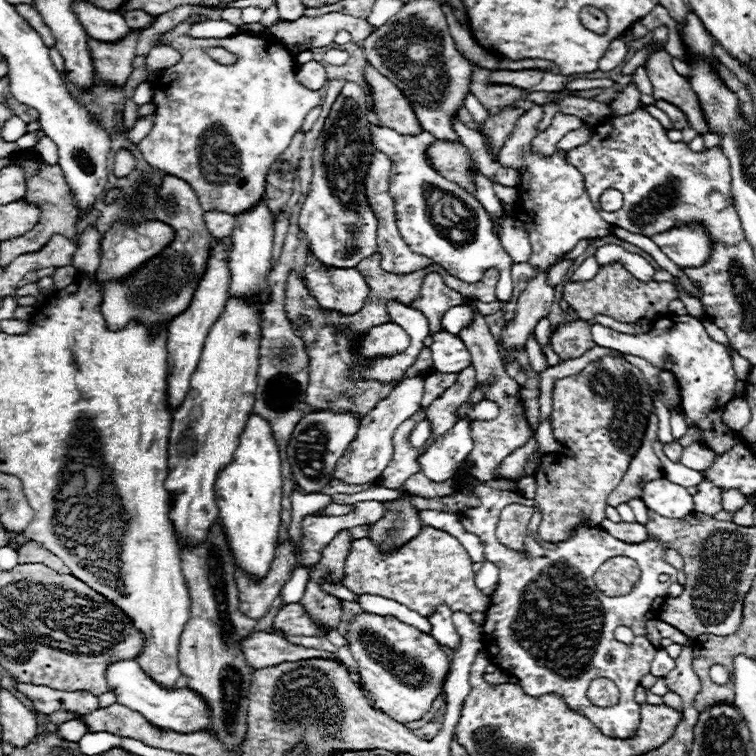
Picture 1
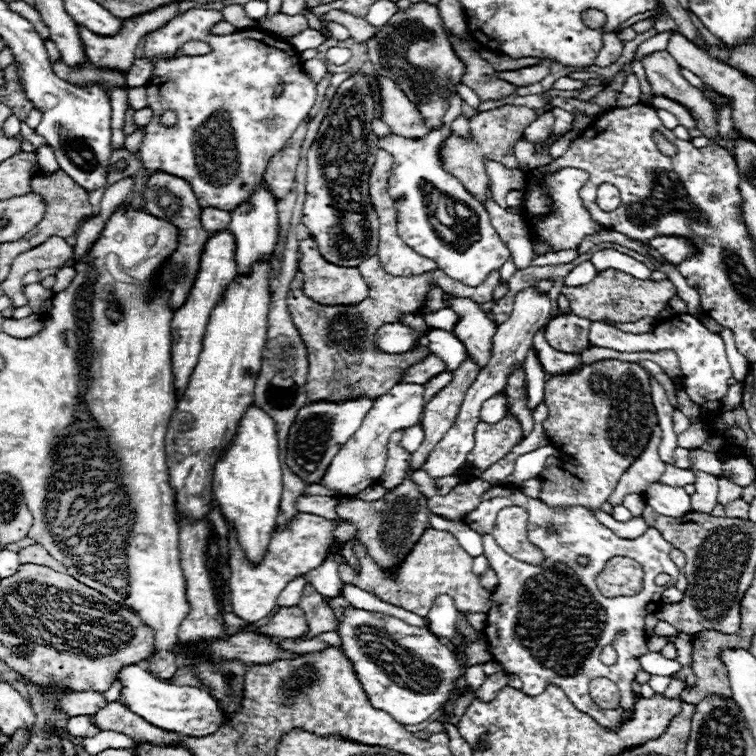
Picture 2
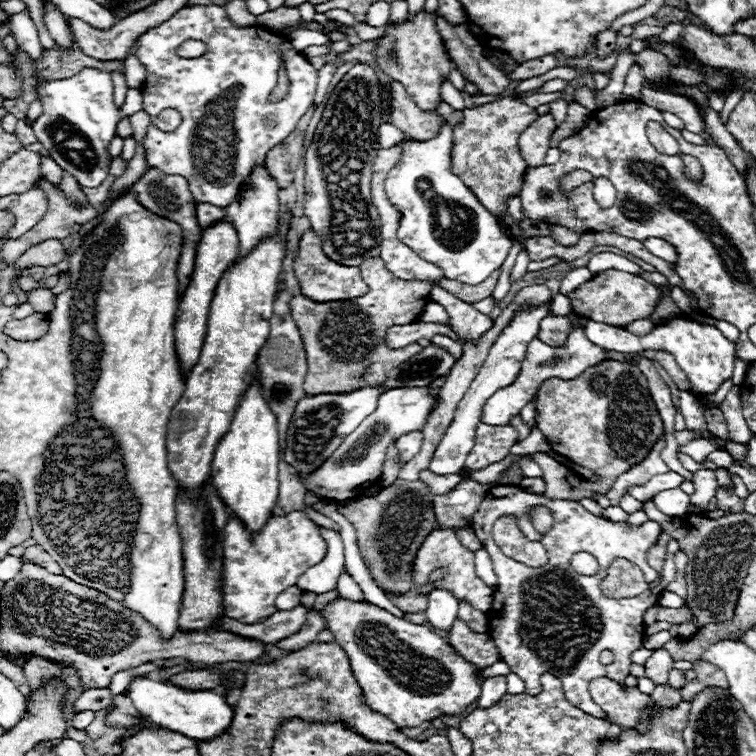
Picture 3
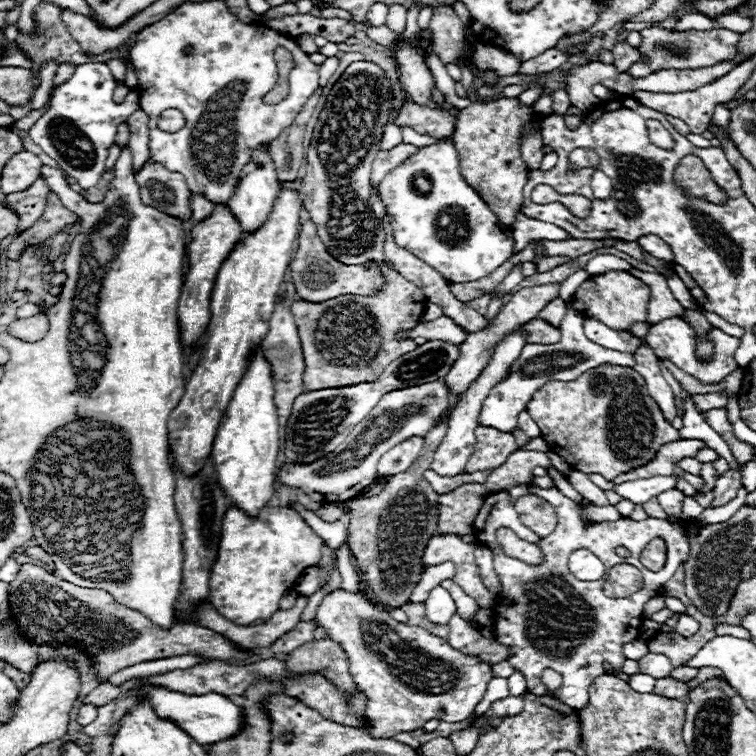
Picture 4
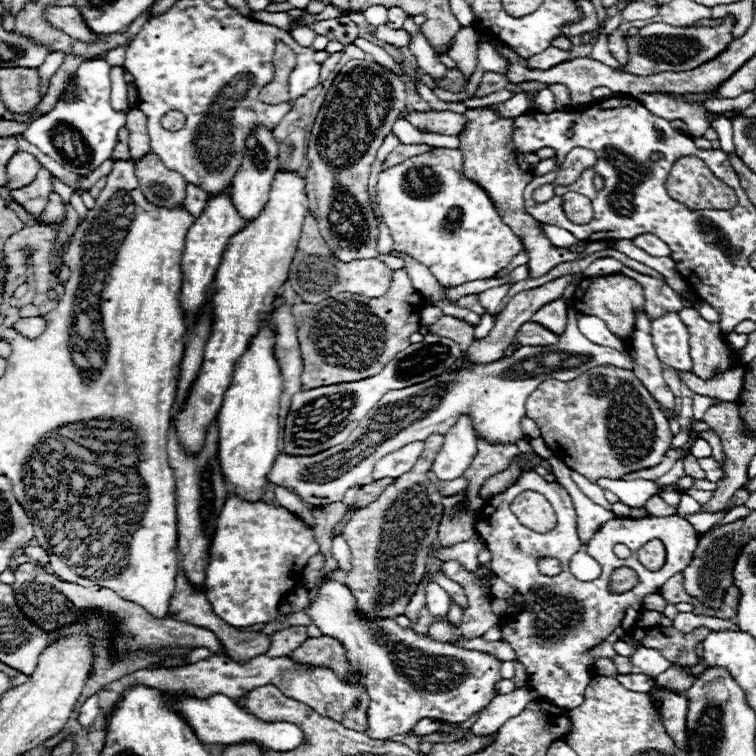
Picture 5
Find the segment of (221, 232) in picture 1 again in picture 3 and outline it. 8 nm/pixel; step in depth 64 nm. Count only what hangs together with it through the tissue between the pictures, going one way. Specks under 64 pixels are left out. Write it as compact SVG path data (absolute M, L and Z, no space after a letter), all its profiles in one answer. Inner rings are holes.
M198 204L196 206L196 218L198 218L198 224L202 228L208 228L208 226L224 220L226 212L218 206L212 206L212 204Z

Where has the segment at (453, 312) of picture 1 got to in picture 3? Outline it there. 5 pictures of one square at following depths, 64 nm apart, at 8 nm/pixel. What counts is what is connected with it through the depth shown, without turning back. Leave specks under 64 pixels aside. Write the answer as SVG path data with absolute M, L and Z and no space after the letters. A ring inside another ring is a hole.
M426 304L426 308L422 310L420 320L422 320L422 322L440 322L440 324L448 324L448 322L450 322L450 316L448 316L448 312L446 312L440 304Z

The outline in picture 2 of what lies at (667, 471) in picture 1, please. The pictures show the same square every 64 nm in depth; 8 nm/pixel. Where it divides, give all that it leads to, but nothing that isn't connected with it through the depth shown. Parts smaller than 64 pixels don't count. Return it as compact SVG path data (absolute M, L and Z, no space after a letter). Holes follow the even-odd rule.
M666 464L666 472L660 476L658 482L670 484L670 486L686 486L696 482L696 474L690 468L676 468L672 464Z

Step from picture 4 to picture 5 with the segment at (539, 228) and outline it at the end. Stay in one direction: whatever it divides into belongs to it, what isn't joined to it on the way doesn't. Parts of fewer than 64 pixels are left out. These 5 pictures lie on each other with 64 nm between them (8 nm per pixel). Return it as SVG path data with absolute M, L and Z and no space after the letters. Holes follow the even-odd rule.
M540 224L540 226L542 226L542 232L550 238L550 242L556 246L572 246L578 242L570 232L564 232L556 226L550 226L550 224Z

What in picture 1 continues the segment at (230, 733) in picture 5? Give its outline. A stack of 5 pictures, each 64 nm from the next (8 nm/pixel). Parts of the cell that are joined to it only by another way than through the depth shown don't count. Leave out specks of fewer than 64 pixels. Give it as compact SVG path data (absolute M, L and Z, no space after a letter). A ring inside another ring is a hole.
M118 660L106 668L108 690L116 694L118 704L124 704L136 712L140 712L148 722L174 730L174 732L198 732L210 724L208 710L204 700L192 690L166 690L158 686L134 660Z

